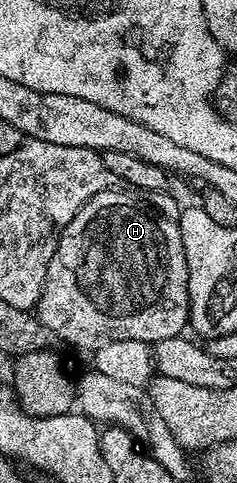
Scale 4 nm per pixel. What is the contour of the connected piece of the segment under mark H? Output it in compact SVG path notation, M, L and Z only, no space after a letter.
M108 190L104 194L96 194L76 213L74 220L70 220L70 224L66 224L66 228L60 233L60 239L54 256L50 260L50 268L44 281L44 291L40 293L40 301L36 303L35 313L42 320L42 324L46 324L46 328L50 328L50 332L55 334L61 343L69 342L70 345L77 346L80 350L88 350L87 352L94 352L98 348L102 348L102 344L110 344L114 340L138 340L155 344L162 340L181 337L185 333L189 321L188 269L179 225L173 219L163 218L148 205L143 197L137 196L135 193L119 194Z

